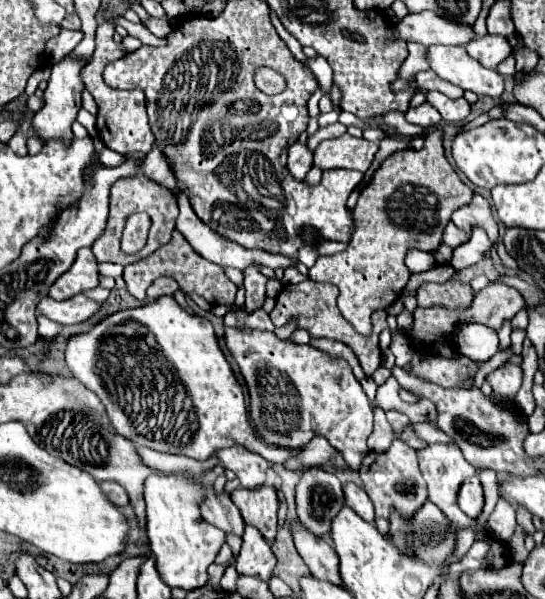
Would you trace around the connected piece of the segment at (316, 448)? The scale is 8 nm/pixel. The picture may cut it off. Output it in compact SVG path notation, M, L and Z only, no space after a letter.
M316 435L297 457L292 457L284 463L288 469L300 469L301 467L311 467L316 465L328 465L330 458L337 453L324 436Z

